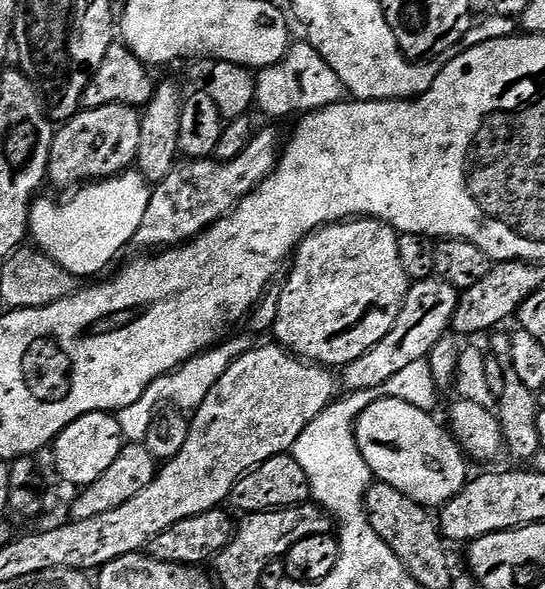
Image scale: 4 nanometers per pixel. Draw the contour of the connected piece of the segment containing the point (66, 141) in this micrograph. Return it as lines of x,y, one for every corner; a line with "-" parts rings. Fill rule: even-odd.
119,103
79,110
59,126
62,128
58,132
53,132
50,141
49,182
59,183
62,187
71,186
70,188
73,188
75,185
82,185
87,181
101,181
121,175
123,171
133,168
140,149
141,124
141,114
135,108
125,107

